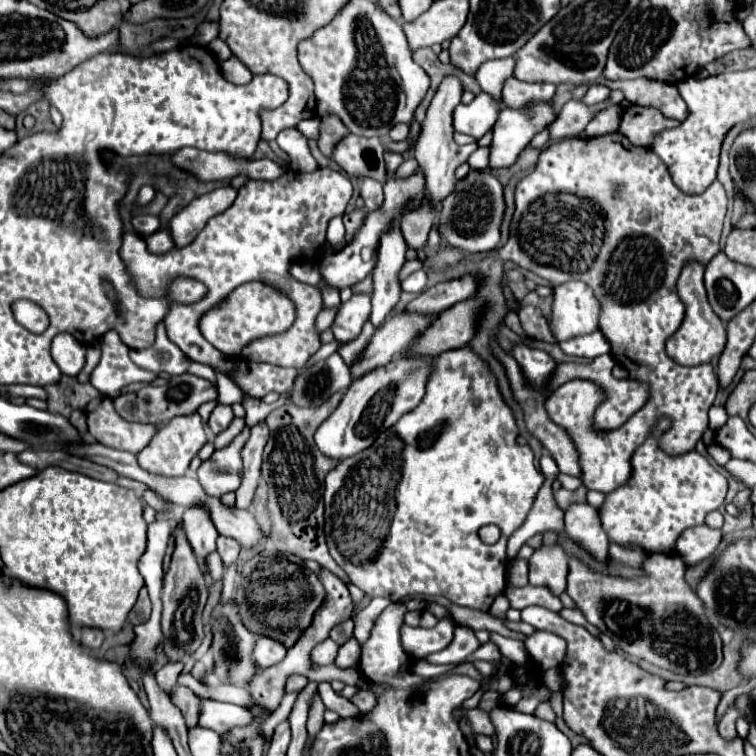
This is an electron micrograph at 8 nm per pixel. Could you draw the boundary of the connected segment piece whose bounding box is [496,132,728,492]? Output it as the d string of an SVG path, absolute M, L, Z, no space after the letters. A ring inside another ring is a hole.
M620 132L572 142L564 140L548 146L540 152L536 168L516 186L516 212L510 224L510 238L496 256L534 272L552 286L568 280L586 282L602 306L602 334L612 346L614 360L628 370L628 380L644 382L650 394L646 404L632 414L624 426L608 432L594 428L594 412L606 398L602 386L596 382L574 378L554 390L550 400L546 400L548 416L570 434L570 440L578 450L582 480L590 490L610 492L630 478L630 458L634 450L654 432L654 426L662 416L672 420L672 426L658 442L666 454L686 454L694 450L696 442L708 428L708 408L718 392L718 378L712 372L712 364L694 368L680 366L668 358L664 344L672 332L682 326L686 316L686 308L676 294L680 270L688 260L708 264L710 258L720 252L726 202L724 186L718 180L702 194L684 194L672 182L664 162L650 148L632 146Z

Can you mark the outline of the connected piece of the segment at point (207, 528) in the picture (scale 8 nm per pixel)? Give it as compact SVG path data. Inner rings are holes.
M188 506L182 514L182 524L190 546L194 546L194 554L198 556L200 564L204 564L206 554L216 550L218 538L218 530L210 518L210 510L206 510L204 506Z

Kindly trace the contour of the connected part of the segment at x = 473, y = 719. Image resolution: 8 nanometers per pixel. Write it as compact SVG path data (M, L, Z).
M474 708L468 712L468 720L472 724L472 730L474 730L474 736L476 734L488 734L488 736L494 736L494 726L490 724L490 718L488 714L482 714L482 710Z

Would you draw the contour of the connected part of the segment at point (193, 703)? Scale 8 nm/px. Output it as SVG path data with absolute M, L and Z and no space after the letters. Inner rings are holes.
M176 686L176 688L174 688L172 702L174 702L174 704L180 708L180 712L184 714L188 728L192 728L192 726L198 724L200 708L202 708L202 698L200 698L198 694L194 694L188 686Z

